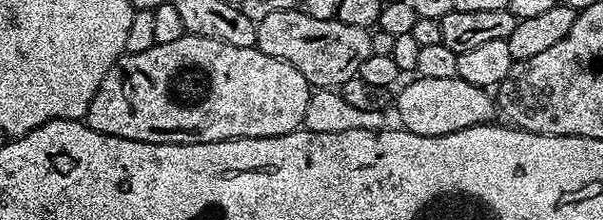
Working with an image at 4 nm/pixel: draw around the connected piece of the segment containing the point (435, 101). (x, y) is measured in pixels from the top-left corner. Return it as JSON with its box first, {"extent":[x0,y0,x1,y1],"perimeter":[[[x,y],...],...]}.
{"extent":[396,77,496,135],"perimeter":[[[414,77],[411,79],[414,80],[396,95],[398,119],[402,122],[399,124],[405,130],[417,135],[447,135],[469,127],[481,127],[495,122],[496,99],[487,88],[468,85],[468,81],[460,78],[440,77],[436,80]]]}

